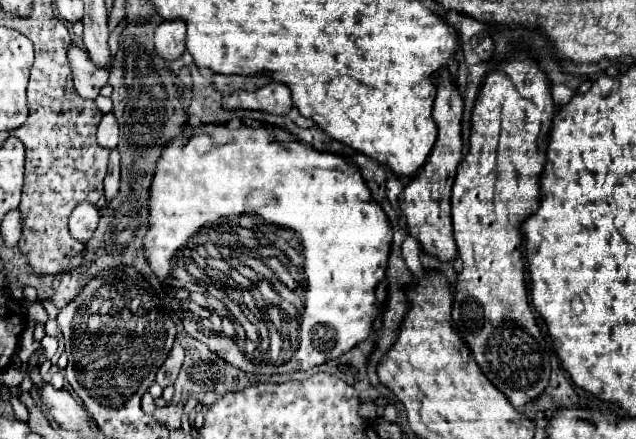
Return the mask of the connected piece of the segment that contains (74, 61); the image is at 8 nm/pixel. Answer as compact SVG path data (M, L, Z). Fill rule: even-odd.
M75 43L69 47L69 65L71 65L71 73L73 73L73 83L75 83L75 91L81 97L93 99L99 95L99 89L107 83L109 71L107 69L97 69L91 61L89 55L85 53L85 49L77 47Z

